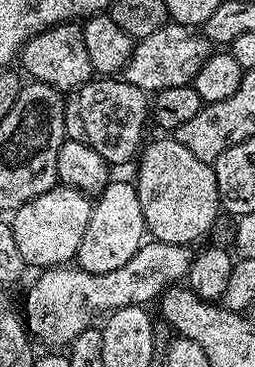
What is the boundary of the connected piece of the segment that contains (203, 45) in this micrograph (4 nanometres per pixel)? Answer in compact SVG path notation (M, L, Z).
M168 21L164 27L157 29L157 33L149 33L149 37L136 42L129 61L122 69L121 78L129 85L137 85L137 89L148 93L170 87L185 87L194 84L197 69L205 65L212 53L212 44L202 34L184 27L182 23Z

